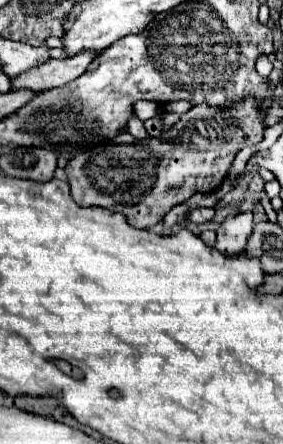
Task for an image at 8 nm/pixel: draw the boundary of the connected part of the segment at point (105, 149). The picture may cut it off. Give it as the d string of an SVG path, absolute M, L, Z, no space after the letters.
M243 101L243 105L235 105L235 109L215 109L209 105L197 105L191 111L187 111L171 129L163 131L161 137L135 139L127 129L123 129L113 137L111 143L93 145L91 149L73 157L67 163L65 173L69 177L71 195L79 205L83 207L97 205L113 213L123 213L127 215L131 225L149 229L157 221L161 221L173 205L187 201L193 193L215 191L225 179L235 155L243 147L259 143L261 139L263 139L263 121L259 109L255 109L255 101Z

